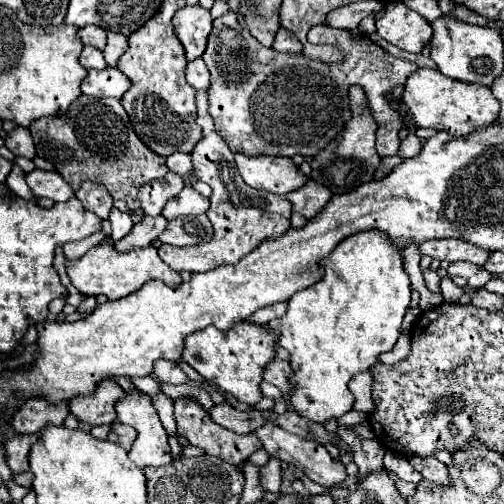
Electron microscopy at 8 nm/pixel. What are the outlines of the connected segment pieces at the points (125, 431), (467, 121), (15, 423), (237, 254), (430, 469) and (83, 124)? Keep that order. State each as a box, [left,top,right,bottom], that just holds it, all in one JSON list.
[[108,421,136,449],[400,69,500,137],[12,399,68,435],[158,91,292,273],[408,457,450,485],[30,95,168,211]]

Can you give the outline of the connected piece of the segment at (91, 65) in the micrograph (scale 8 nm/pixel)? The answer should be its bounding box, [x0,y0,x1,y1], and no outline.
[80,45,106,69]

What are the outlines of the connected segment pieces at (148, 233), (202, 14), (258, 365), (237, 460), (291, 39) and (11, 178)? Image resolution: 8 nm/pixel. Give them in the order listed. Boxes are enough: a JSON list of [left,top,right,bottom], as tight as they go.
[[114,215,168,251],[172,5,212,61],[182,321,278,405],[174,399,262,465],[272,29,302,53],[6,164,37,203]]

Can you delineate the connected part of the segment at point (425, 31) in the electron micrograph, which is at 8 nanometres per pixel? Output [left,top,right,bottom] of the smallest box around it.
[376,3,432,53]

